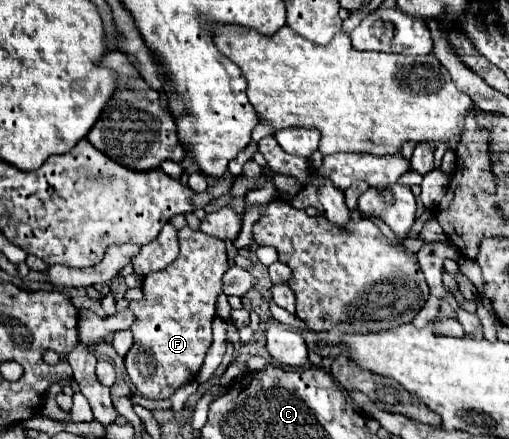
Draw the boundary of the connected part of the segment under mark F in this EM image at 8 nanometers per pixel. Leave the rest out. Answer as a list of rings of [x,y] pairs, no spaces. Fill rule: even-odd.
[[[185,226],[179,230],[179,256],[167,268],[145,276],[141,286],[143,298],[129,302],[129,310],[135,314],[135,322],[131,326],[135,344],[125,356],[127,374],[141,396],[151,400],[169,398],[175,394],[175,390],[195,380],[211,344],[211,322],[215,316],[215,302],[217,296],[223,292],[223,274],[227,272],[227,268],[229,260],[225,254],[225,242]]]

